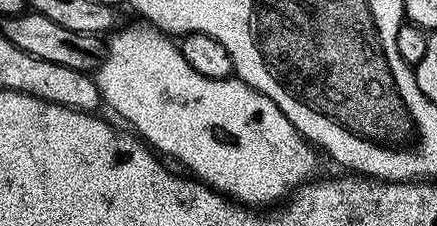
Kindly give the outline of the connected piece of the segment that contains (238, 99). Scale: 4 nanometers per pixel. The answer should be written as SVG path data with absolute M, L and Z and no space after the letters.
M144 26L114 30L108 36L110 39L107 39L105 58L95 72L95 78L104 106L122 115L130 123L128 126L154 152L160 153L166 160L174 159L182 163L190 176L220 191L222 195L257 209L264 208L264 203L276 204L284 200L290 192L318 174L318 152L304 135L299 134L295 125L291 125L275 101L236 77L212 79L203 77L203 73L195 73L195 69L183 61L180 46L168 34L152 26Z

